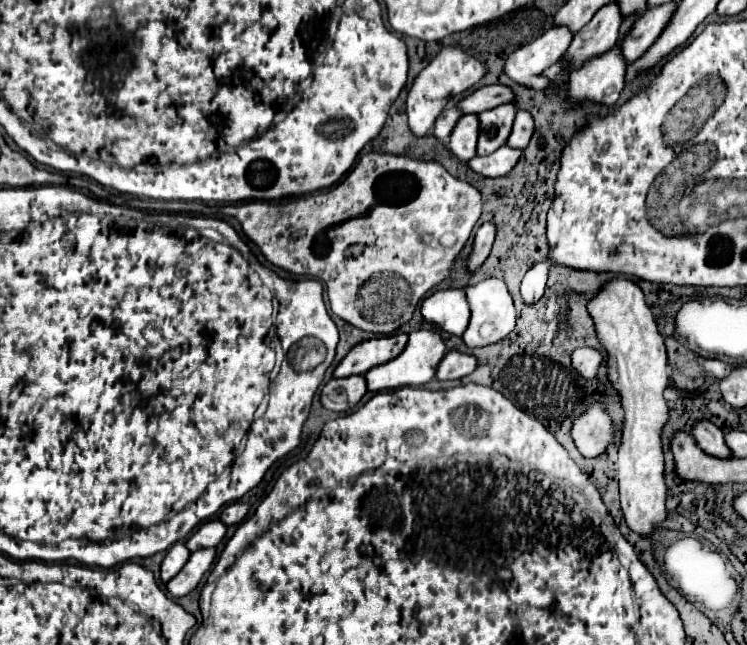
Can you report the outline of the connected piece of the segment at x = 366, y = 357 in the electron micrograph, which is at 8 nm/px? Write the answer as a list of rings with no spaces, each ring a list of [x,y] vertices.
[[[395,333],[387,337],[361,341],[339,361],[339,365],[333,371],[333,377],[363,375],[371,367],[377,367],[395,359],[405,349],[405,343],[407,343],[407,333]]]

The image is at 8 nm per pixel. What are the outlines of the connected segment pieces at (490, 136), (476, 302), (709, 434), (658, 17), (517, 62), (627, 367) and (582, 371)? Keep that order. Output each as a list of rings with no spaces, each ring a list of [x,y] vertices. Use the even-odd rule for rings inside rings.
[[[503,103],[501,107],[479,113],[477,117],[481,121],[477,155],[489,155],[501,145],[505,145],[515,119],[515,107],[511,103]]]
[[[483,279],[477,285],[465,287],[467,303],[471,309],[471,321],[467,331],[463,333],[463,341],[467,347],[485,347],[507,337],[515,327],[515,307],[513,299],[507,291],[507,285],[501,279]]]
[[[709,419],[695,421],[693,427],[691,427],[691,435],[695,437],[697,445],[705,453],[709,453],[713,457],[721,457],[721,459],[731,457],[731,451],[723,441],[723,431],[717,425],[713,425]]]
[[[675,3],[647,9],[645,15],[641,15],[641,19],[637,19],[637,23],[633,23],[633,31],[629,31],[629,35],[625,35],[625,39],[621,39],[621,43],[619,43],[621,55],[625,55],[625,59],[629,59],[629,63],[633,63],[637,57],[641,57],[647,51],[647,47],[653,45],[653,41],[659,37],[663,27],[669,23],[673,11],[675,11]]]
[[[551,27],[533,43],[519,47],[507,57],[505,75],[523,87],[545,89],[549,81],[543,77],[543,71],[563,57],[571,39],[573,35],[567,27]]]
[[[627,277],[611,279],[587,303],[587,311],[595,323],[601,347],[607,351],[607,377],[617,391],[623,407],[623,431],[617,459],[617,483],[621,491],[621,509],[627,525],[649,535],[657,523],[667,517],[665,481],[663,481],[663,449],[661,429],[667,421],[667,403],[663,391],[669,383],[669,365],[665,339],[659,335],[651,309],[637,283]]]
[[[579,347],[571,353],[571,367],[583,377],[593,379],[597,375],[597,367],[603,363],[603,355],[597,349]]]

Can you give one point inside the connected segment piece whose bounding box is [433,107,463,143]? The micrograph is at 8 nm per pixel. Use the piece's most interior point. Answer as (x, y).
(446, 121)

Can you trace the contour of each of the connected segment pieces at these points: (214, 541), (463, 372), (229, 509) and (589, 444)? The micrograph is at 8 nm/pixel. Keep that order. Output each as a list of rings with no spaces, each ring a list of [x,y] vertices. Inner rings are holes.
[[[211,519],[207,523],[203,523],[187,541],[187,549],[189,551],[197,551],[197,549],[203,549],[203,547],[217,547],[219,541],[225,537],[225,531],[227,527],[219,521],[219,519]]]
[[[447,351],[437,367],[439,381],[455,381],[473,373],[477,367],[477,359],[473,355],[465,355],[459,351]]]
[[[231,503],[231,505],[227,505],[227,507],[221,511],[219,519],[221,519],[225,525],[237,525],[237,523],[241,523],[241,521],[245,519],[245,515],[247,515],[247,505],[245,505],[245,503]]]
[[[591,401],[587,409],[573,419],[571,439],[583,457],[601,455],[613,437],[613,425],[601,403]]]

